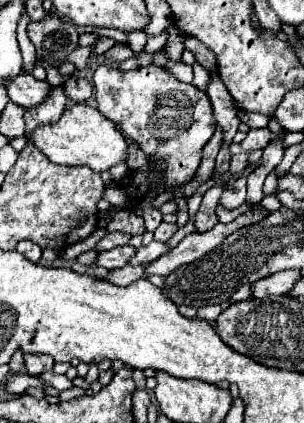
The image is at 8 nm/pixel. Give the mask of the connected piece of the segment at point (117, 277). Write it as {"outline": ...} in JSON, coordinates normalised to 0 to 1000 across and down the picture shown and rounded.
{"outline":[[[405,629],[405,634],[385,634],[385,638],[359,638],[359,648],[339,657],[365,671],[385,671],[385,676],[424,676],[431,667],[470,657],[470,643],[477,643],[477,629]]]}

